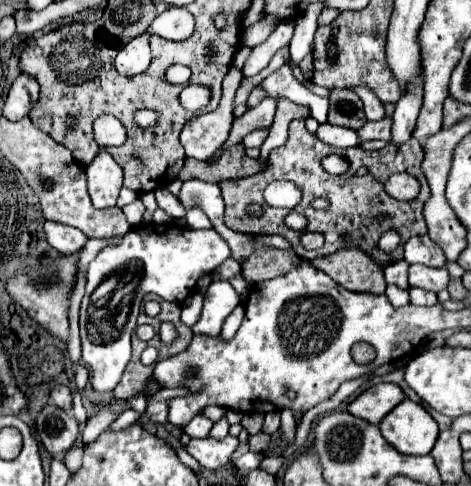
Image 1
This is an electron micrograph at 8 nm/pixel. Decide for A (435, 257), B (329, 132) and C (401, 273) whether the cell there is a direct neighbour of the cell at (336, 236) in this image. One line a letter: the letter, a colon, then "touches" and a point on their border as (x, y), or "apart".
A: touches (407, 240)
B: touches (334, 146)
C: touches (392, 262)

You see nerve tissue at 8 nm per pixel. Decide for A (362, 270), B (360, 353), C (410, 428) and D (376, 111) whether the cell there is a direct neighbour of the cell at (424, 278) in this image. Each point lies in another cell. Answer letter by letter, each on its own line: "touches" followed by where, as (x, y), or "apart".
A: apart
B: apart
C: apart
D: apart

